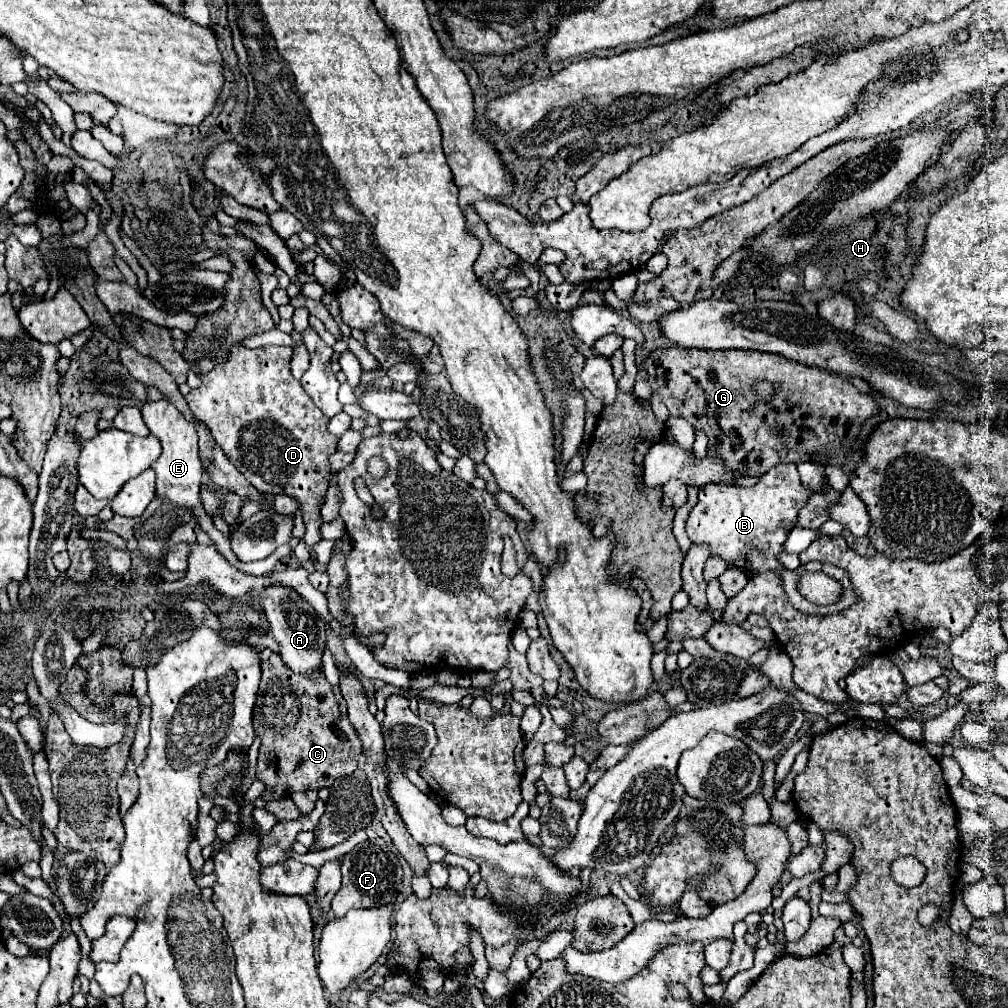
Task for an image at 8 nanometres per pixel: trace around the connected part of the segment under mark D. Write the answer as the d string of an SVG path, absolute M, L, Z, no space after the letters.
M237 344L231 350L231 360L227 364L219 364L219 368L213 368L211 372L201 376L201 386L197 390L191 390L185 400L195 414L195 418L203 420L215 438L215 442L221 446L229 462L263 494L287 494L299 502L299 510L303 514L305 522L305 544L311 548L321 538L321 514L319 508L325 502L325 494L331 480L331 468L329 468L329 456L337 450L337 436L331 436L327 430L327 420L323 420L323 414L319 408L315 408L315 402L307 392L303 392L303 386L299 380L295 380L289 372L293 350L287 346L265 346L265 348L245 348Z

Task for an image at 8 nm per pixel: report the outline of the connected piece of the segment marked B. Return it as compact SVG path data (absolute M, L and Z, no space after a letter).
M777 464L751 488L739 486L713 486L699 490L699 502L691 510L687 520L687 536L693 544L707 544L709 556L719 556L727 562L729 568L743 570L747 574L775 572L781 576L781 586L791 600L793 608L807 612L811 602L807 602L797 590L797 572L789 572L779 560L777 554L783 552L783 542L789 532L797 526L799 510L807 504L809 496L815 490L809 490L801 484L795 464Z

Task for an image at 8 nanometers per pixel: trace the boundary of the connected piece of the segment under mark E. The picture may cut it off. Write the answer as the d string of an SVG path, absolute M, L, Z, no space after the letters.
M159 400L159 402L149 402L143 406L143 420L149 428L149 432L161 442L161 456L153 462L153 470L157 474L157 496L171 504L171 506L179 506L189 510L193 516L197 516L199 520L199 528L203 532L207 532L211 536L211 540L217 544L219 552L223 552L226 560L242 572L255 576L267 576L273 571L276 563L283 557L292 552L292 548L288 544L278 547L271 556L264 560L243 563L237 560L234 552L231 550L230 541L225 538L225 534L221 534L215 526L213 520L209 518L209 514L205 514L205 510L201 508L201 500L199 500L199 484L203 478L203 462L199 458L199 444L197 444L197 430L193 426L193 422L185 420L185 416L167 400Z

